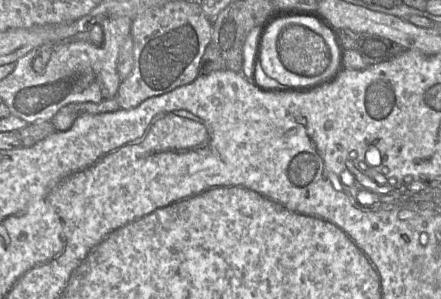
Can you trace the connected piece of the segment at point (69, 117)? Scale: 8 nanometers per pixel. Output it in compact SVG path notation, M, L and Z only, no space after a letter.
M116 96L100 103L71 103L62 107L50 120L56 131L70 129L75 120L83 114L101 114L120 109Z

